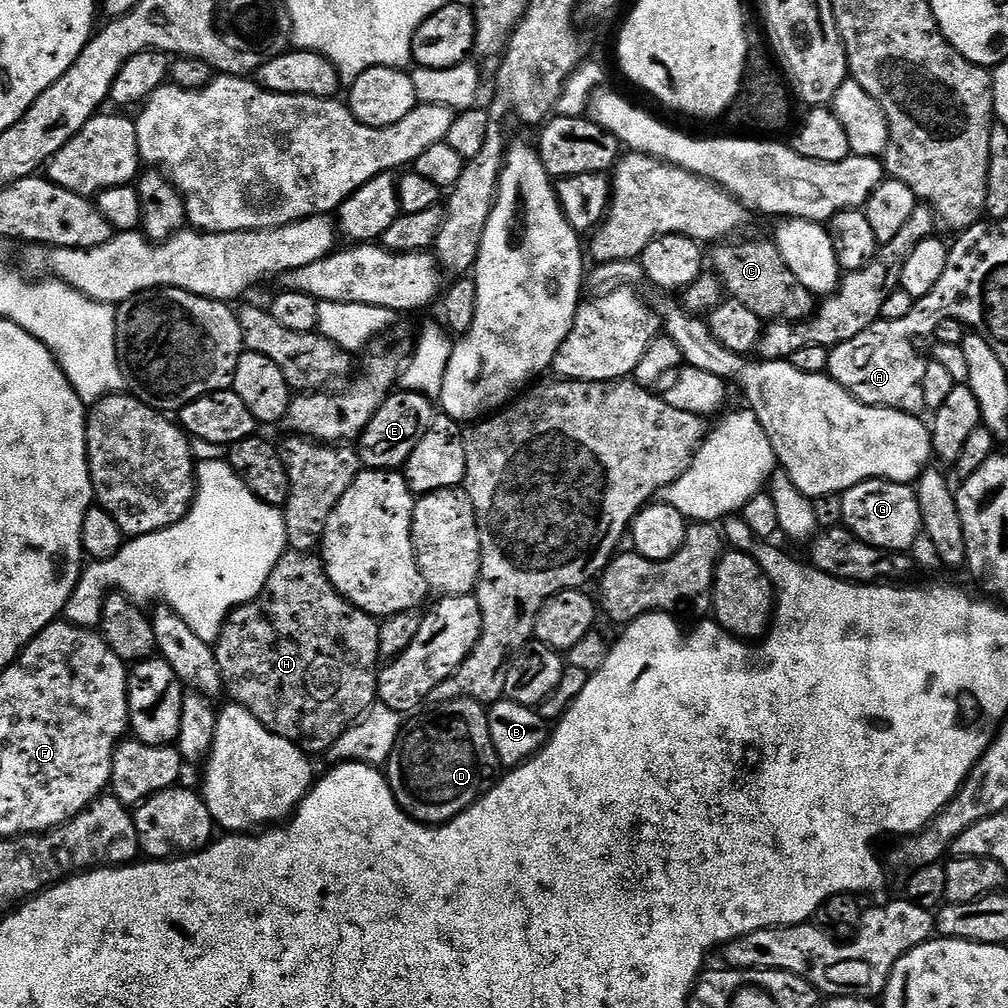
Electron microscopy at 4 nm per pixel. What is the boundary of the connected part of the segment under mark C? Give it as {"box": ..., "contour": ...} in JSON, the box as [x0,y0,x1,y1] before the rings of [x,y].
{"box":[711,239,814,322],"contour":[[[771,239],[732,243],[736,242],[720,242],[711,249],[711,271],[718,277],[723,291],[731,299],[746,306],[746,310],[753,314],[758,314],[761,322],[799,322],[809,315],[814,304],[812,293],[804,289],[798,278],[794,278],[790,266],[786,266],[782,254]]]}

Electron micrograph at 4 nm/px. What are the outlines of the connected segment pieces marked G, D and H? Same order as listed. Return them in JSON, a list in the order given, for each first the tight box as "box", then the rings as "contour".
[{"box":[840,480,922,554],"contour":[[[867,480],[840,496],[843,527],[864,544],[897,554],[907,553],[922,536],[922,516],[918,510],[916,490],[912,484],[889,480]]]},{"box":[386,698,498,826],"contour":[[[465,698],[428,711],[432,712],[421,711],[412,718],[417,720],[401,727],[398,742],[390,750],[386,779],[398,806],[410,819],[439,826],[465,812],[492,787],[498,761],[492,753],[485,705]]]},{"box":[214,550,381,754],"contour":[[[288,550],[274,566],[274,570],[263,590],[249,604],[244,604],[241,608],[233,610],[225,620],[220,631],[220,637],[216,639],[214,651],[220,677],[224,683],[224,692],[231,703],[241,704],[246,711],[254,714],[254,718],[258,718],[258,722],[262,722],[262,726],[266,726],[266,730],[278,734],[278,738],[286,738],[290,742],[294,742],[303,752],[324,754],[327,753],[329,748],[332,748],[338,738],[342,738],[342,734],[346,734],[346,730],[351,724],[356,723],[373,704],[377,703],[378,663],[376,664],[376,660],[378,661],[381,657],[378,650],[379,637],[380,626],[377,617],[359,612],[345,596],[338,594],[338,590],[328,580],[328,576],[324,572],[324,566],[319,555]]]}]

